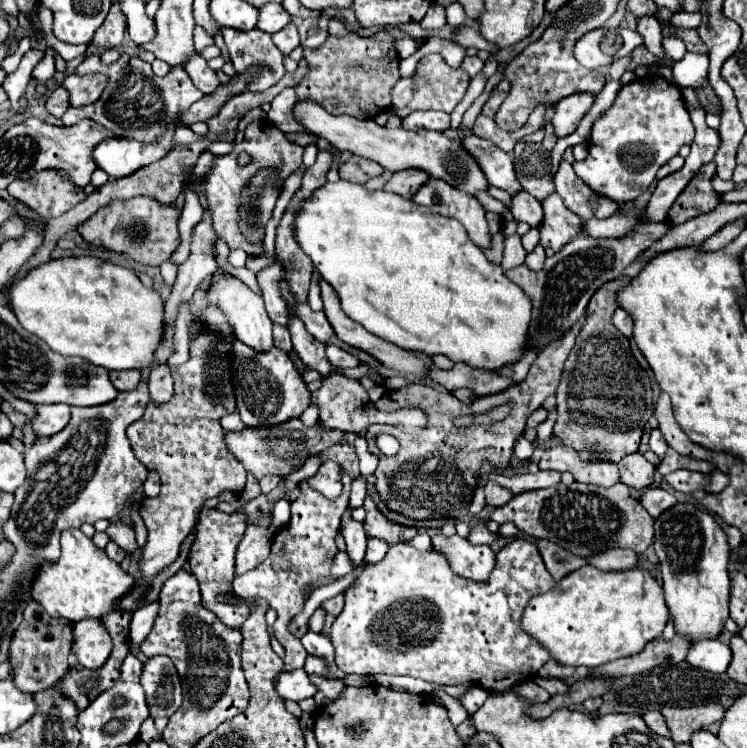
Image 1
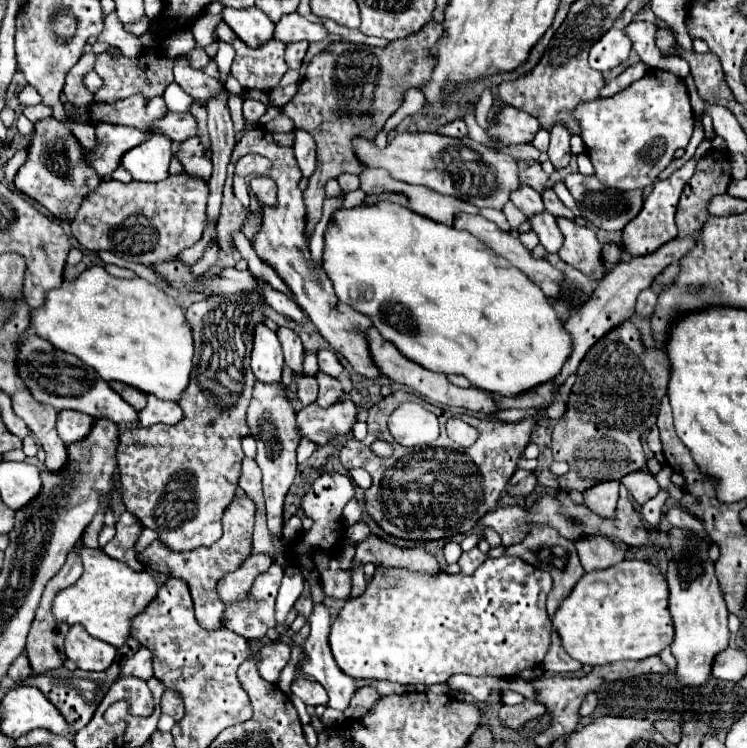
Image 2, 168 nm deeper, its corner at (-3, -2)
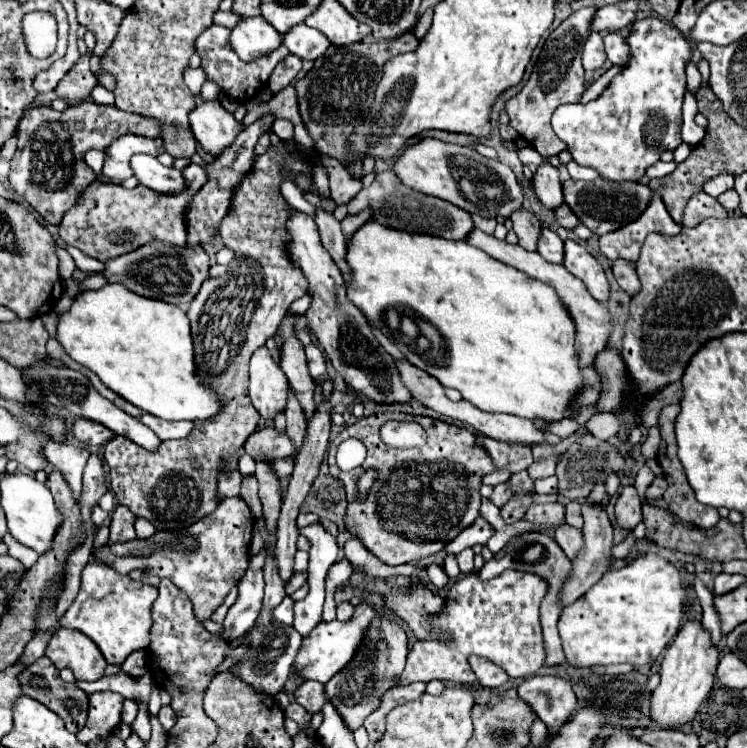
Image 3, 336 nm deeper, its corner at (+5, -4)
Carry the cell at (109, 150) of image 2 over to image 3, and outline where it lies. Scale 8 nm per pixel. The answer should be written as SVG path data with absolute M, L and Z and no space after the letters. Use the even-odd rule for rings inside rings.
M126 134L114 140L114 144L106 150L106 160L104 160L104 176L108 176L114 182L122 182L132 176L132 166L130 158L134 154L150 154L158 156L164 152L164 144L160 138L144 138L144 136L134 136Z

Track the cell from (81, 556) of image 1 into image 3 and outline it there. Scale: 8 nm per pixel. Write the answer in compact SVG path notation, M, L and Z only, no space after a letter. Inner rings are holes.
M100 560L90 562L82 570L82 588L72 606L62 616L64 628L74 628L90 636L104 654L108 664L124 664L124 660L136 652L148 648L148 634L152 628L152 604L158 596L158 588L142 584L130 576L122 576Z

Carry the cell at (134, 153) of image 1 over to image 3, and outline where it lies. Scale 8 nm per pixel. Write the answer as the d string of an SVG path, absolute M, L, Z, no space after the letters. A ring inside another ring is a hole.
M136 154L132 158L132 170L142 186L158 194L182 194L184 190L188 190L182 172L162 166L154 156Z

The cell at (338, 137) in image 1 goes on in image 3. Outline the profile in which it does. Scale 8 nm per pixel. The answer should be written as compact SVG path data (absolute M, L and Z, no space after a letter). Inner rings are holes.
M424 138L418 144L408 146L398 156L392 170L408 188L424 192L428 196L436 196L440 200L456 204L470 214L480 214L486 218L508 218L522 206L524 200L522 188L516 182L510 166L498 160L484 158L474 148L446 144L434 138Z

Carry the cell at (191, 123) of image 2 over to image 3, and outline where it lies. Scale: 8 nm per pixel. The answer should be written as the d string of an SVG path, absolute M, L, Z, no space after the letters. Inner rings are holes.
M96 102L68 106L62 112L50 106L32 106L18 124L18 150L10 162L10 186L24 196L48 224L58 226L80 194L94 182L94 172L84 162L84 154L88 150L106 152L108 146L124 134L158 136L160 124L152 118L128 114L116 106L100 106Z

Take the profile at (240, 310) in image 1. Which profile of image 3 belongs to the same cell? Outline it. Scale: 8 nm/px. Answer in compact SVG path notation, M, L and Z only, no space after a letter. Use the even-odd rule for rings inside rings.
M266 346L258 348L250 360L250 398L266 420L274 420L278 412L286 410L288 380Z

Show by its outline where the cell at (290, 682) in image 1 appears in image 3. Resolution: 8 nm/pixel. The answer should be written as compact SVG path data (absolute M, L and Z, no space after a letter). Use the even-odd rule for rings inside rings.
M306 680L306 682L302 682L302 684L296 688L294 698L296 698L296 702L298 702L300 706L304 706L310 714L320 712L322 706L324 706L324 698L326 698L326 694L324 694L324 684Z

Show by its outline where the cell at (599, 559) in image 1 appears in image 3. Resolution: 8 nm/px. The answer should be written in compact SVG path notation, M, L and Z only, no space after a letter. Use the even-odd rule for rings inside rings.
M564 524L564 526L560 526L556 530L556 536L554 538L556 538L558 546L562 546L564 554L570 560L574 560L576 554L578 554L578 550L582 548L582 532L576 530L576 528L572 528L572 526L568 526L568 524Z

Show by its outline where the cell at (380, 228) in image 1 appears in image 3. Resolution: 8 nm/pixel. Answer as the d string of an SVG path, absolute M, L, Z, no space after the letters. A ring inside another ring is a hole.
M366 222L348 242L348 264L352 268L352 280L348 284L348 298L364 312L364 316L374 322L382 332L406 354L410 364L416 368L428 372L434 376L444 388L454 388L462 394L464 400L474 404L476 408L490 412L490 414L512 414L528 420L542 420L542 422L558 422L562 418L572 418L580 408L576 406L578 394L582 390L582 374L578 366L578 350L576 350L576 328L574 320L564 306L564 302L558 298L556 290L540 280L534 280L526 276L520 270L514 270L512 266L506 266L486 252L472 248L466 242L454 242L454 240L444 240L436 236L426 236L426 234L406 234L398 232L392 228L384 228L376 222Z

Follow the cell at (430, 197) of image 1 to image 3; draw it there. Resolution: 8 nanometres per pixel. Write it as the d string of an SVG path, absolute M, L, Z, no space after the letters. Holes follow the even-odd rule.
M474 228L472 234L468 234L466 242L470 246L476 246L476 248L484 250L492 258L496 258L496 260L500 260L500 262L504 262L504 264L508 264L508 266L512 266L512 268L516 268L516 270L520 270L520 272L524 272L524 274L540 280L540 282L544 282L544 284L550 284L554 290L558 290L558 296L564 300L564 304L568 306L568 310L570 310L570 314L572 314L572 318L576 322L576 330L578 330L578 336L576 338L578 338L578 350L580 350L580 366L590 364L608 346L608 340L610 340L610 334L612 334L612 318L610 318L608 308L602 302L594 300L590 296L590 292L586 290L584 282L580 278L572 276L564 266L550 264L538 252L526 252L518 244L516 246L506 244L504 240L498 240L494 236L488 236L482 230L478 230L478 228Z

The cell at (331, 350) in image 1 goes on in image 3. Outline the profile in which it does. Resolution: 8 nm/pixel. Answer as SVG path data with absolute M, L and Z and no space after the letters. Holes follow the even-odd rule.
M310 344L306 348L306 360L308 360L308 368L310 368L310 374L312 378L318 378L326 372L326 362L324 362L324 356L322 356L322 350L314 344Z

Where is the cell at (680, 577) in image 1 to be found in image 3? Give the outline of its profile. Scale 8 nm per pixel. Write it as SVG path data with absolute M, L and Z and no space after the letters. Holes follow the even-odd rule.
M686 620L664 652L660 664L660 684L652 692L650 718L658 728L678 728L694 720L700 704L706 700L714 686L714 674L718 666L720 652L710 644L710 636L696 620Z

